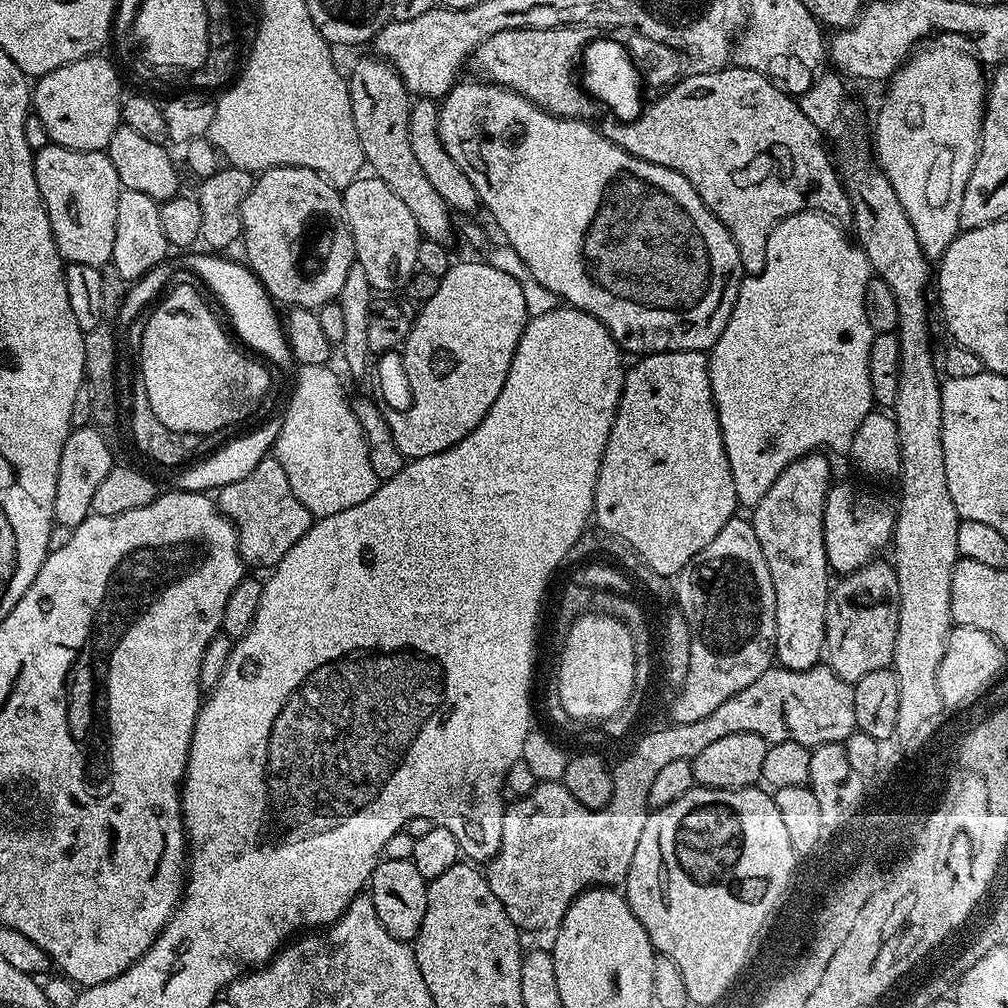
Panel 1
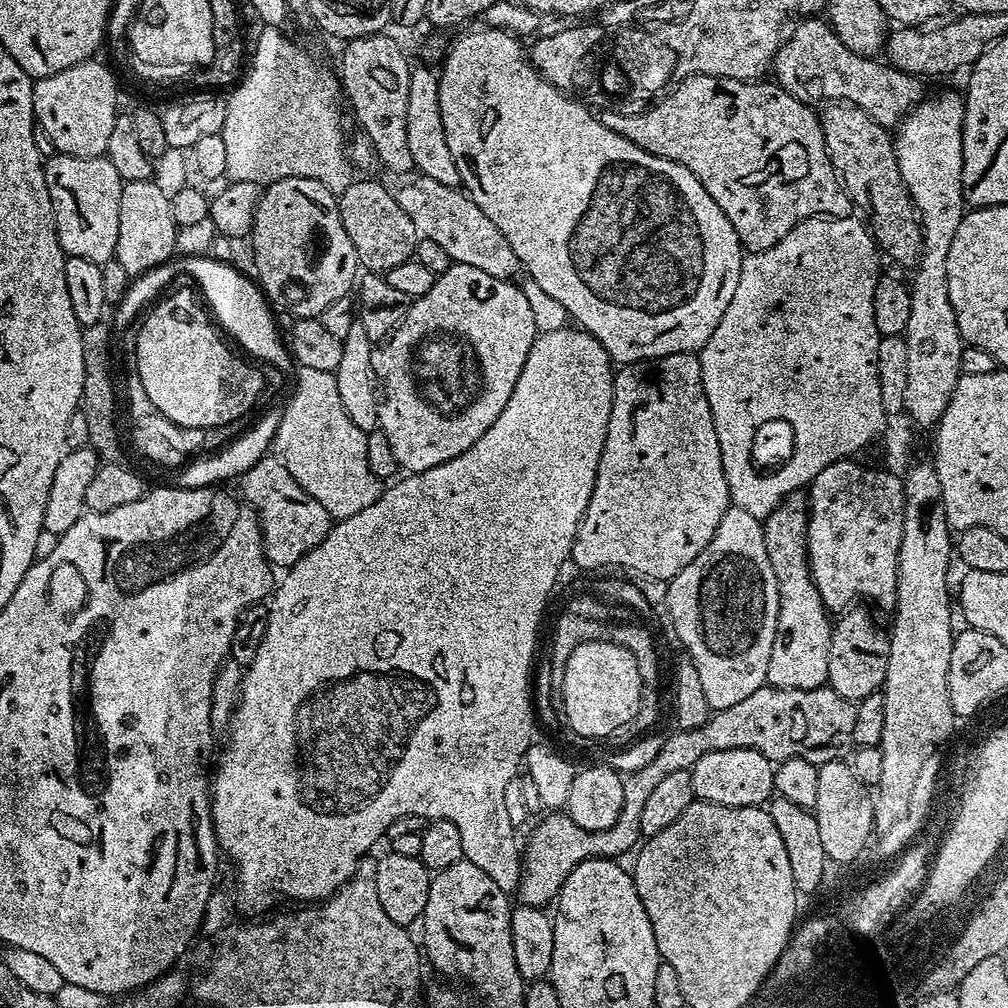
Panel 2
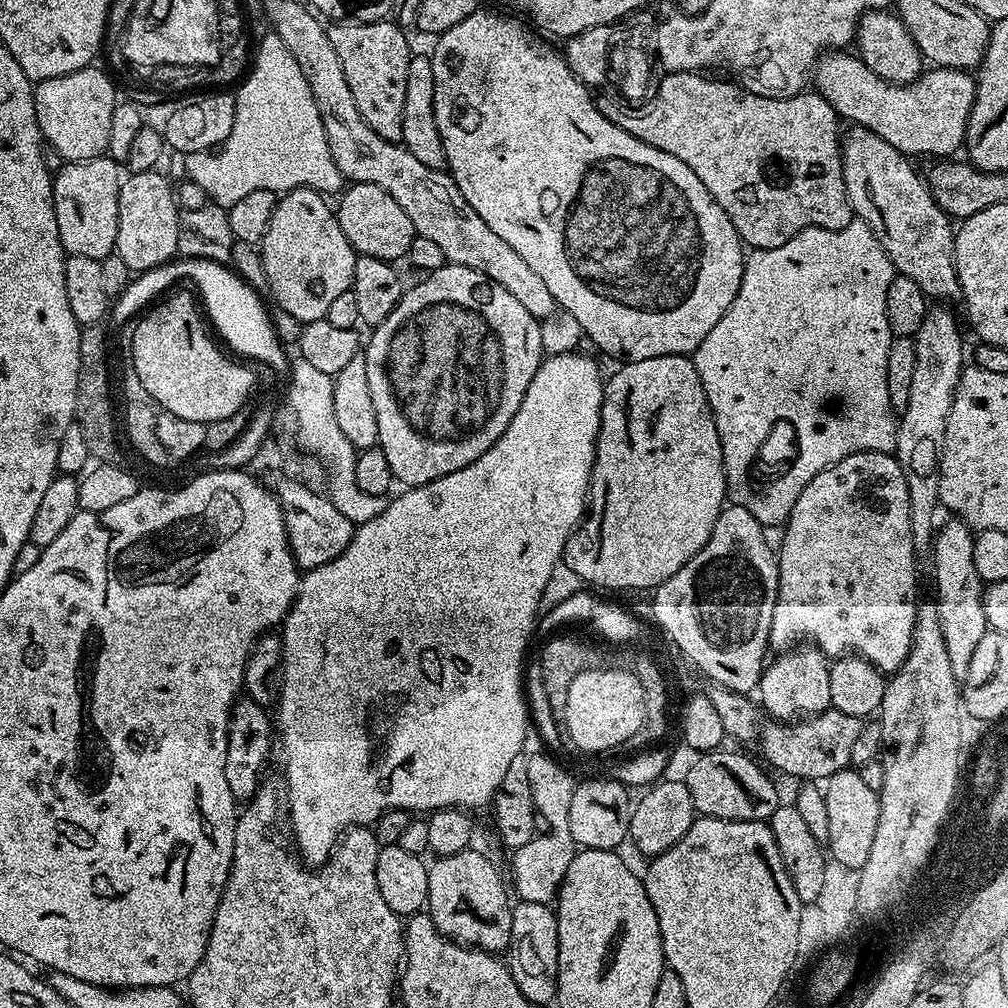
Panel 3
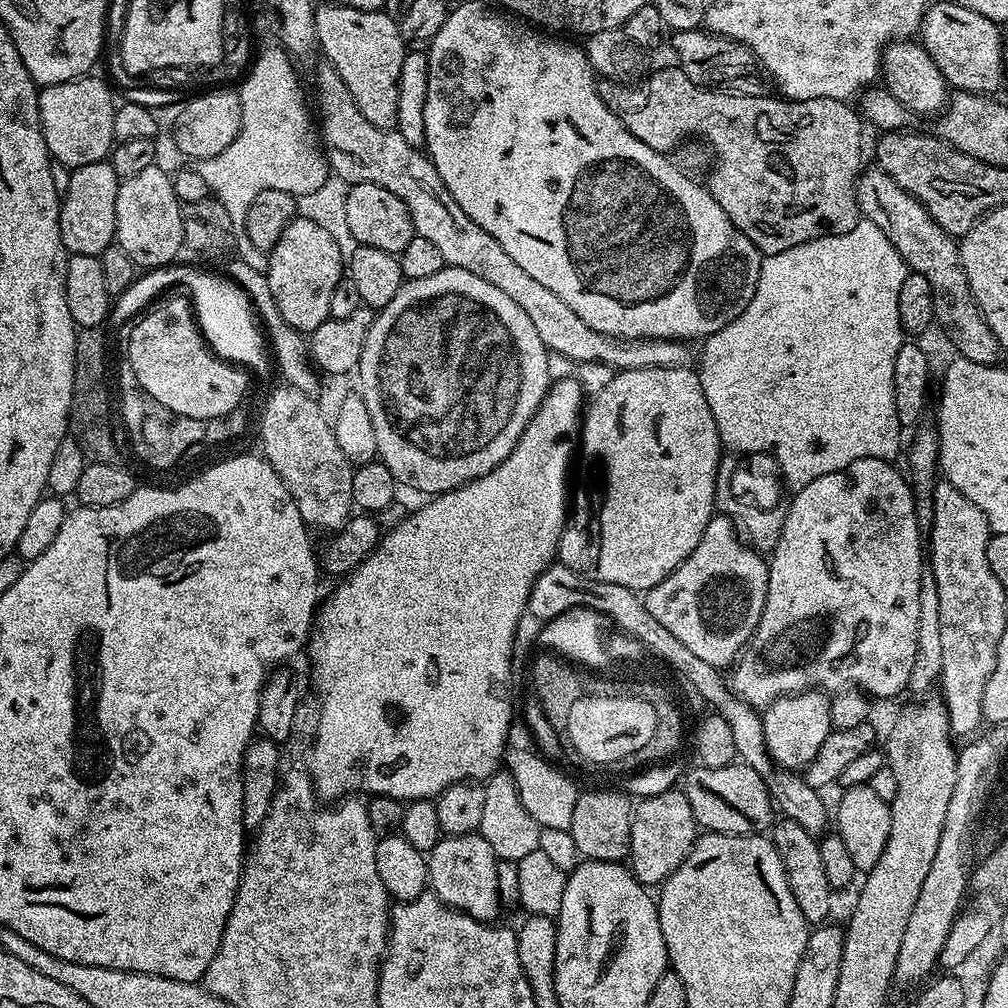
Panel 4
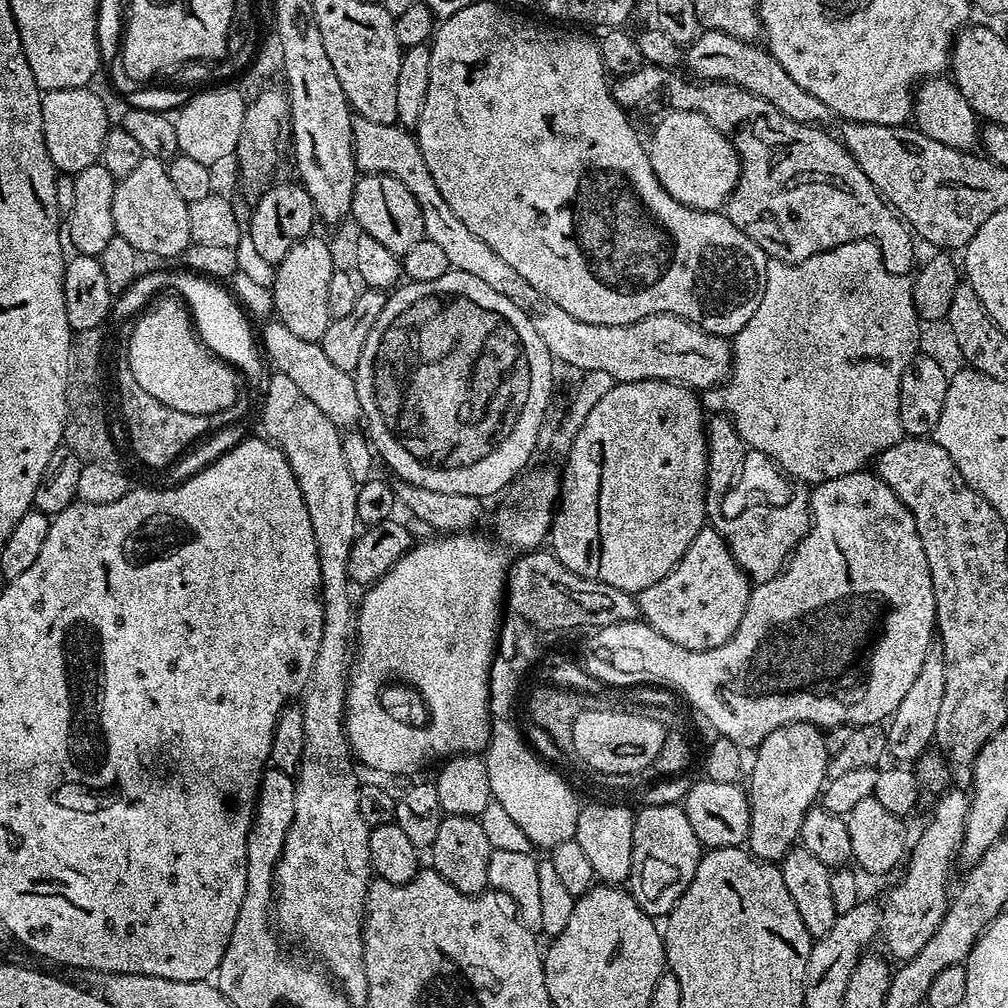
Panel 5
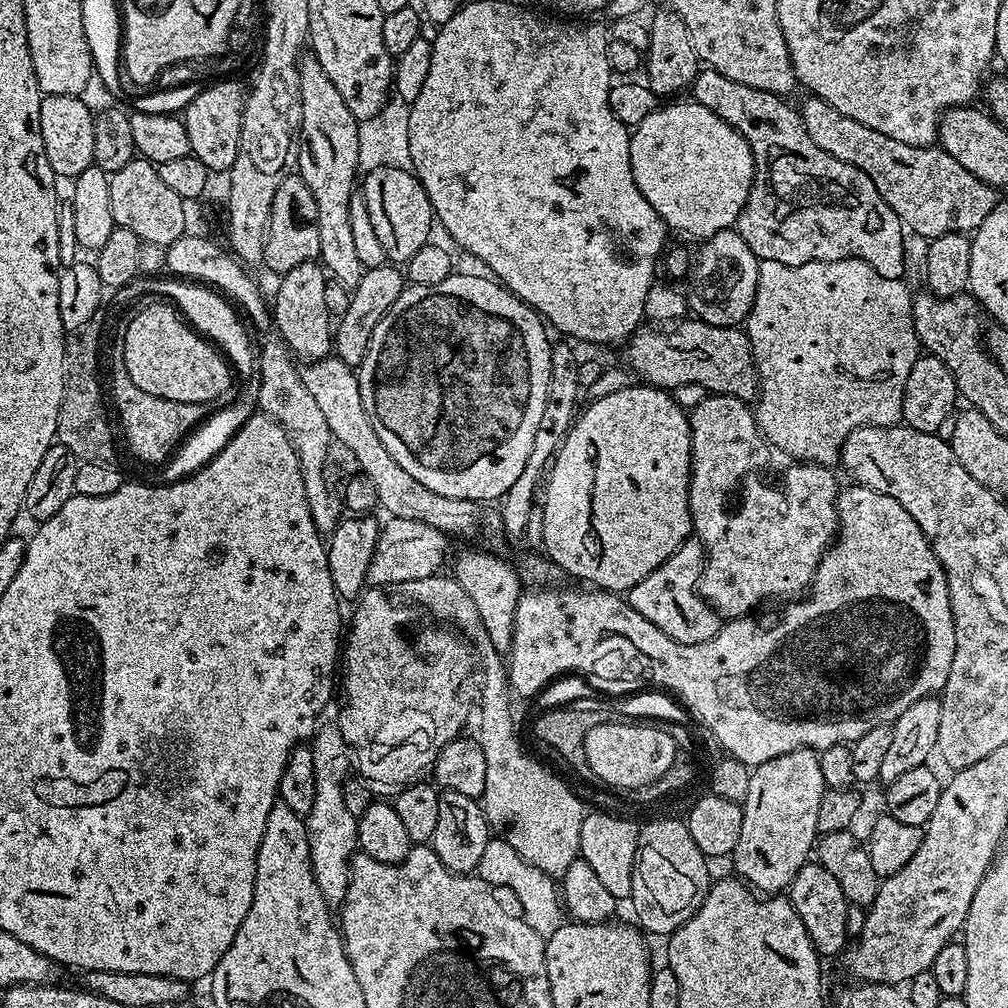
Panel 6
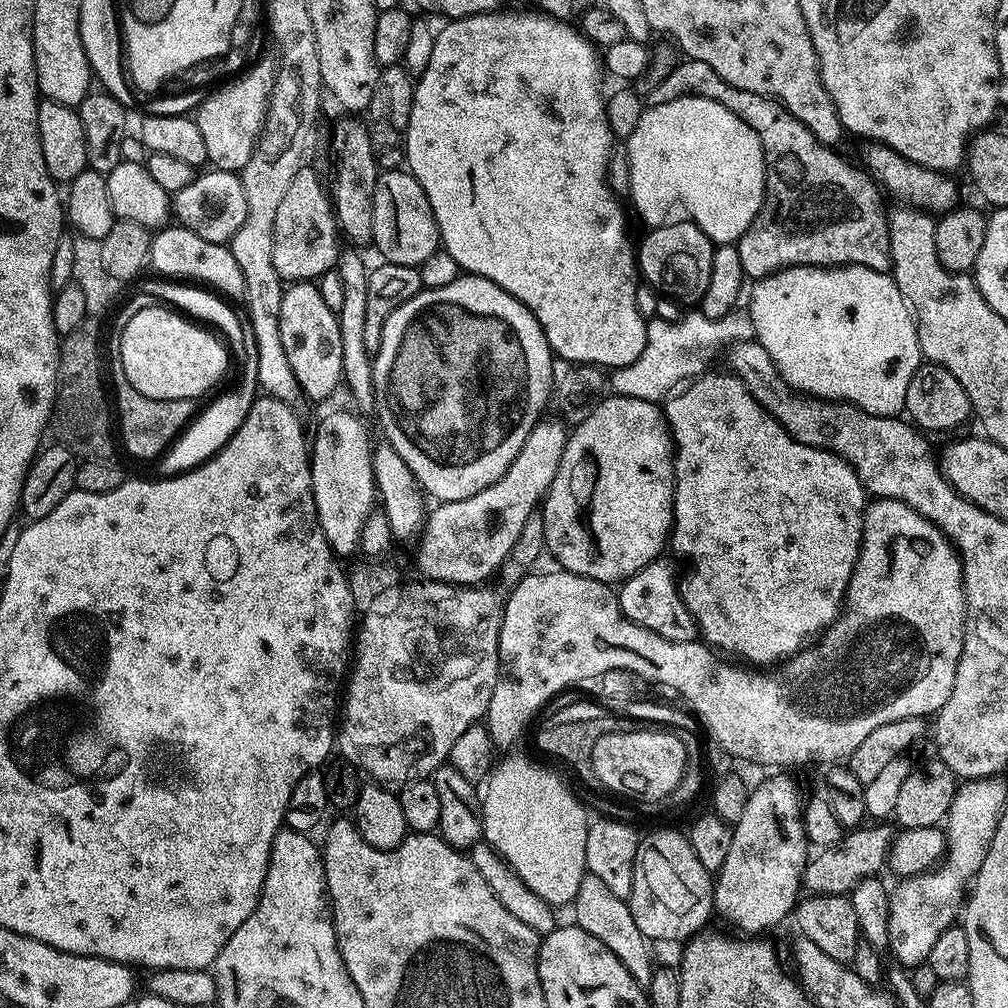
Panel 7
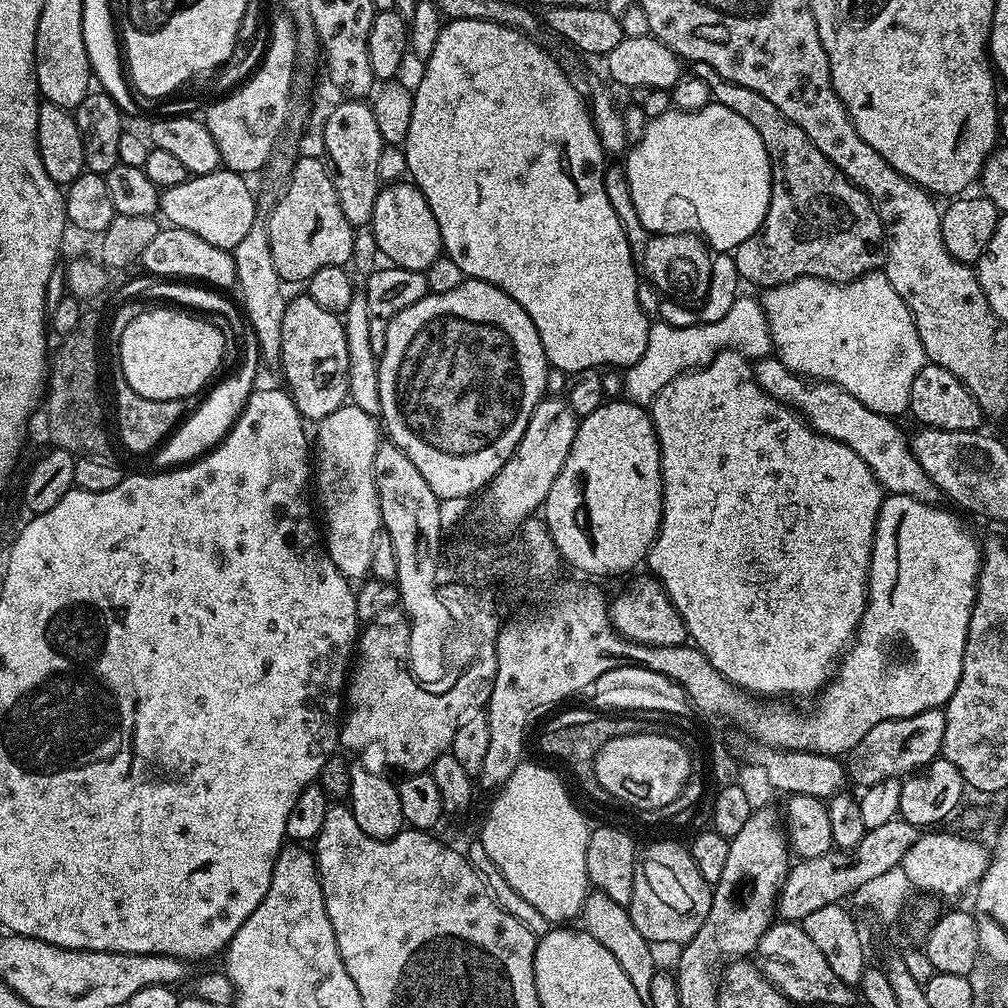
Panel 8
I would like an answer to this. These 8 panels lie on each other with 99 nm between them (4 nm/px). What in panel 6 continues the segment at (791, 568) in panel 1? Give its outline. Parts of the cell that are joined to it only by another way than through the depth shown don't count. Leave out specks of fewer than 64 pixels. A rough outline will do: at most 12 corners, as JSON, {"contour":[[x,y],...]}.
{"contour":[[799,748],[751,769],[731,863],[780,894],[809,863],[826,790]]}

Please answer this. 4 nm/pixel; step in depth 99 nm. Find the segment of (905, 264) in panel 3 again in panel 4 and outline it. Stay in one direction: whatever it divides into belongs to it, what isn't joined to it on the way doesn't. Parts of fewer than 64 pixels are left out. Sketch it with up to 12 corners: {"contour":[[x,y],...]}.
{"contour":[[878,166],[856,180],[861,217],[930,282],[955,355],[999,365],[957,237]]}

